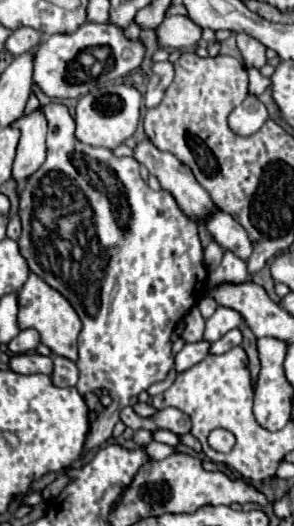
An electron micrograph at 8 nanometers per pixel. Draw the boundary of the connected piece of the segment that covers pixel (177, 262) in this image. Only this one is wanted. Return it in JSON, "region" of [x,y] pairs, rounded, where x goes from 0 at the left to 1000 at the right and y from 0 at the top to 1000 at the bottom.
{"region":[[[170,194],[170,198],[136,202],[136,205],[150,209],[150,221],[163,228],[163,270],[156,270],[163,274],[163,297],[156,297],[156,308],[136,316],[136,323],[116,327],[116,335],[102,335],[102,342],[88,342],[82,361],[68,369],[61,407],[75,418],[75,445],[61,452],[61,471],[68,471],[68,483],[88,490],[102,517],[136,525],[184,551],[197,551],[245,578],[245,586],[265,593],[265,601],[279,608],[279,631],[265,639],[265,673],[272,677],[259,688],[265,703],[272,703],[272,722],[259,730],[259,741],[272,749],[293,749],[293,745],[313,745],[327,738],[361,738],[361,741],[374,741],[374,753],[381,753],[381,772],[347,779],[340,795],[327,795],[327,802],[313,802],[313,810],[306,810],[306,821],[299,821],[293,840],[286,840],[286,863],[293,863],[306,856],[340,852],[381,829],[381,814],[408,798],[401,795],[408,776],[435,772],[449,753],[476,749],[483,741],[503,741],[524,726],[544,726],[565,719],[571,703],[592,696],[592,684],[578,673],[578,635],[585,635],[592,620],[646,593],[646,586],[694,559],[707,517],[701,517],[694,498],[687,498],[687,464],[680,464],[680,449],[673,449],[673,430],[619,407],[619,399],[605,395],[605,388],[592,384],[592,376],[571,365],[558,365],[558,361],[524,365],[503,357],[503,350],[483,342],[483,335],[469,327],[476,312],[456,300],[401,300],[374,285],[340,289],[333,281],[306,281],[306,278],[265,270],[252,262],[252,224],[238,221],[238,209],[218,198]]]}

